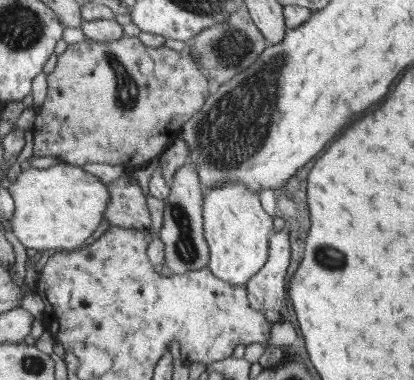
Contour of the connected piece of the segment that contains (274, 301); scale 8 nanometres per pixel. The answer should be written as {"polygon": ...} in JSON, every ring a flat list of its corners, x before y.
{"polygon":[[288,225,272,234,266,266,247,283,251,307,261,310,272,323,279,323,279,319,289,311,285,287,289,283,287,271,291,261,292,245]]}

